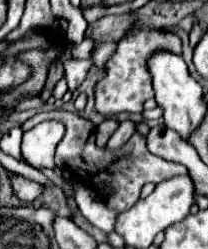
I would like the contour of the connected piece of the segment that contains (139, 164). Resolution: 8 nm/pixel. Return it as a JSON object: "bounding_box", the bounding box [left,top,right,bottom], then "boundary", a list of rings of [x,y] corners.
{"bounding_box":[22,110,189,212],"boundary":[[[65,110],[39,112],[39,114],[35,114],[33,118],[29,118],[29,120],[22,124],[22,130],[30,130],[37,124],[43,122],[43,120],[49,120],[49,118],[59,120],[59,122],[65,124],[65,136],[63,136],[63,140],[61,140],[59,146],[57,146],[57,160],[55,160],[55,164],[57,164],[59,168],[71,172],[71,174],[75,174],[75,170],[87,172],[87,174],[89,174],[87,186],[91,186],[91,178],[97,180],[97,182],[107,184],[111,190],[109,190],[109,194],[105,196],[105,204],[107,204],[107,208],[111,208],[111,210],[115,210],[115,212],[123,212],[123,210],[131,208],[131,206],[139,200],[139,192],[141,192],[143,184],[147,184],[147,182],[159,184],[159,182],[169,180],[169,178],[173,178],[173,176],[189,174],[185,166],[181,166],[181,164],[177,164],[177,162],[169,162],[169,160],[165,160],[165,158],[159,158],[159,156],[151,154],[151,152],[147,150],[147,140],[145,140],[145,136],[143,136],[141,132],[135,132],[135,134],[133,134],[121,148],[117,148],[117,150],[109,150],[107,146],[99,148],[99,146],[95,144],[95,130],[97,130],[97,126],[95,126],[91,120],[87,120],[87,118],[79,116],[79,114],[73,114],[73,112],[65,112]]]}

